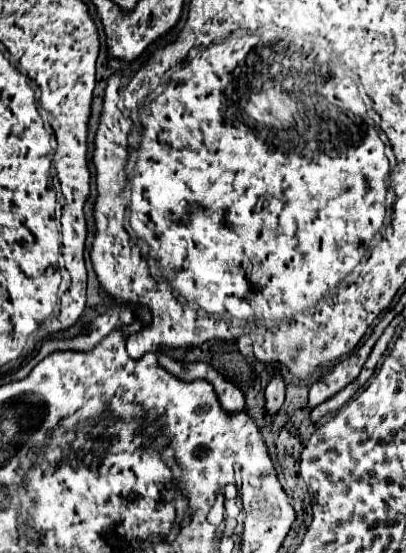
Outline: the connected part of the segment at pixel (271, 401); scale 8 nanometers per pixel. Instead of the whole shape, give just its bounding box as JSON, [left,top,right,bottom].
[266,375,284,415]

